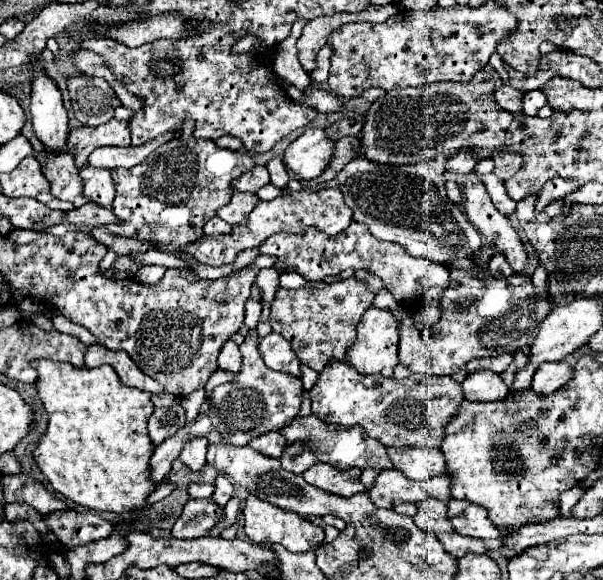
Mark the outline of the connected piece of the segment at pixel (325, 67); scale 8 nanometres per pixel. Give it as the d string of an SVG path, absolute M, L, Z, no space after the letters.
M325 46L317 54L317 58L315 58L315 70L309 72L309 76L311 76L313 82L317 82L317 84L327 82L327 76L329 76L329 56L331 56L331 48L329 46Z

